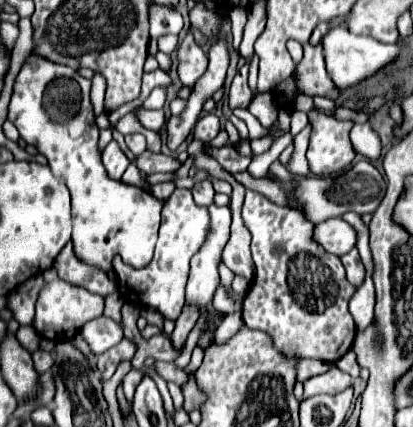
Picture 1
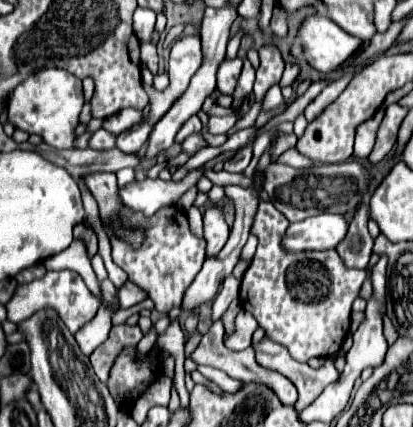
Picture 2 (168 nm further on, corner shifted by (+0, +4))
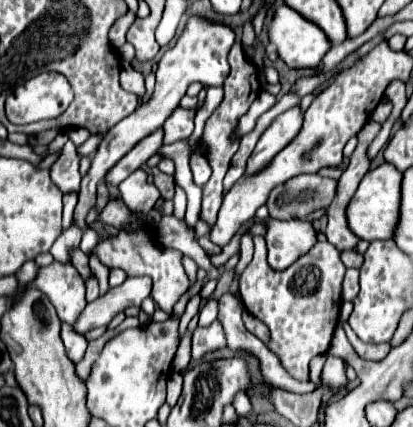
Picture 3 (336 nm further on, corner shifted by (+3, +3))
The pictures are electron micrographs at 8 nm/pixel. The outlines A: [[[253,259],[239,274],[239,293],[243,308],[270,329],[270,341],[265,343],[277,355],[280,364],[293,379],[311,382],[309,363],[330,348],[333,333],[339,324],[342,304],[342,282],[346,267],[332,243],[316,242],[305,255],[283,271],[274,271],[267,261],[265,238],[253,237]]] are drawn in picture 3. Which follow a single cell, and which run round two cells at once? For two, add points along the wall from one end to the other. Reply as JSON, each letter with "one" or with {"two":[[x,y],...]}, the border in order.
{"A":"one"}

